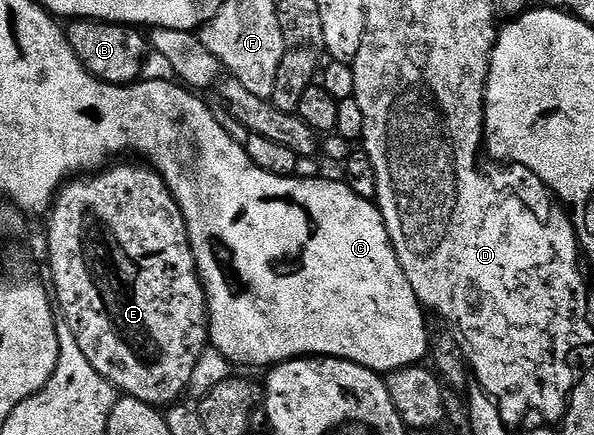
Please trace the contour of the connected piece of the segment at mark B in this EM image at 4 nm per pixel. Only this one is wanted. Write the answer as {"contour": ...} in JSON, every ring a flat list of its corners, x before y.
{"contour":[[74,20,67,25,66,35,78,62,82,62,86,71,104,84,127,86,143,77,144,60,150,51,143,31,126,24,107,24,101,20]]}

